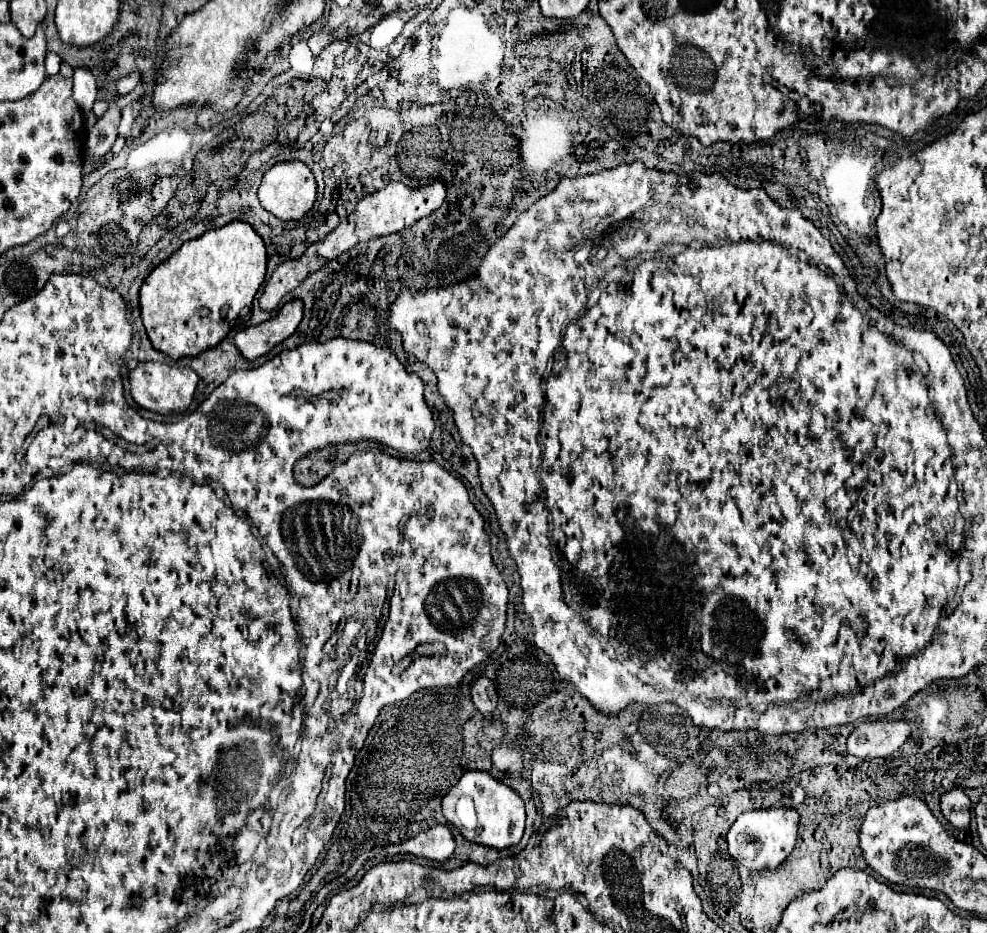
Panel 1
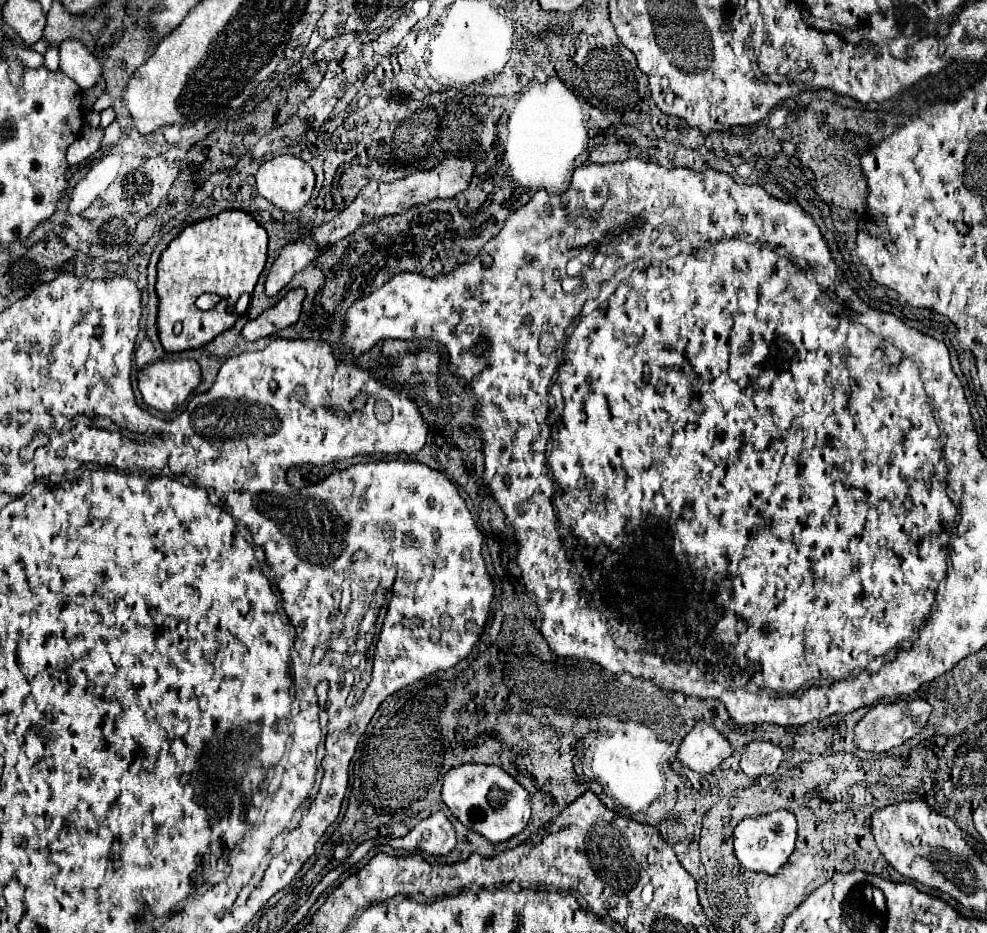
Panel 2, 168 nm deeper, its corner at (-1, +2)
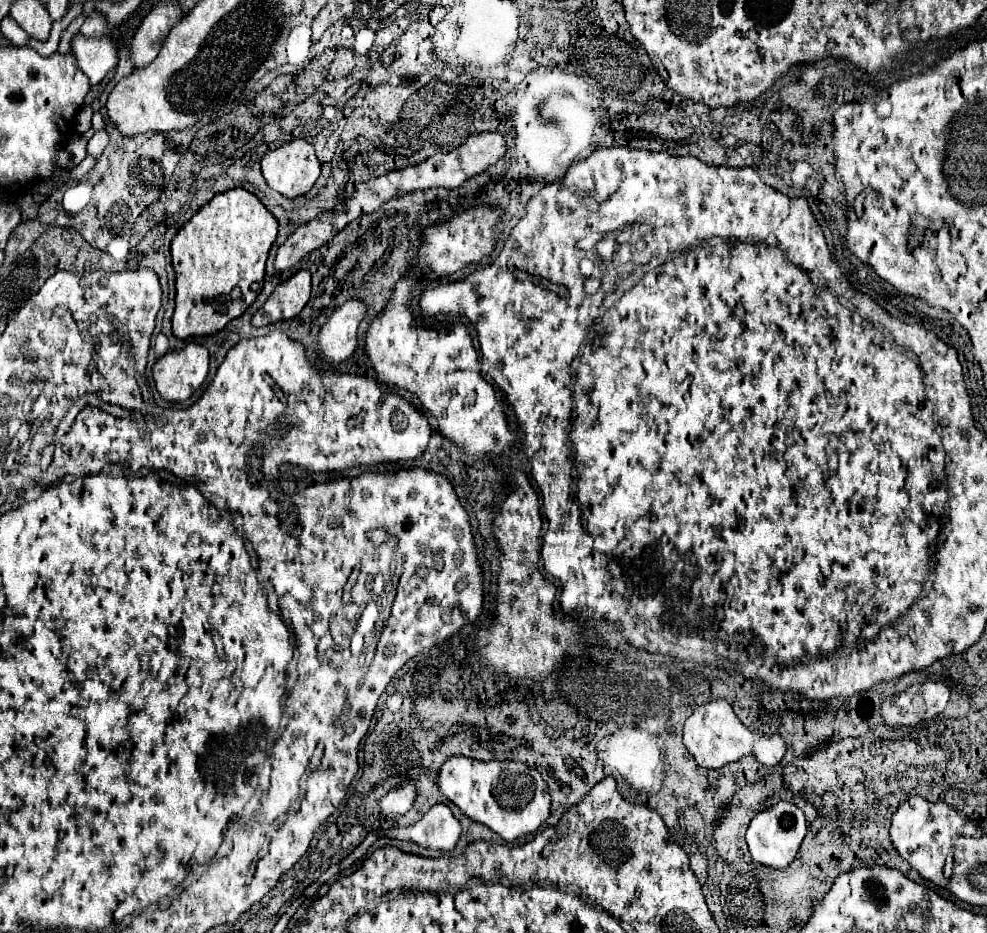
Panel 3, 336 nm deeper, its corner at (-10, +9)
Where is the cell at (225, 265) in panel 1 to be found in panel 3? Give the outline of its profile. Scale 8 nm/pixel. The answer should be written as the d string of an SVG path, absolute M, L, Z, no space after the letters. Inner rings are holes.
M243 188L217 194L205 204L171 240L175 270L175 312L171 320L175 338L209 336L239 318L257 298L257 292L249 290L251 284L263 286L265 262L275 238L277 220L255 194ZM235 288L237 298L231 294Z

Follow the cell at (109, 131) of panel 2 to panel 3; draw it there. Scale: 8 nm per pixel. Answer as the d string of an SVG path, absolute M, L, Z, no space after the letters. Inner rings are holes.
M99 130L99 132L95 132L95 134L91 136L89 146L87 146L87 154L99 158L107 144L109 144L109 134L107 134L107 130Z

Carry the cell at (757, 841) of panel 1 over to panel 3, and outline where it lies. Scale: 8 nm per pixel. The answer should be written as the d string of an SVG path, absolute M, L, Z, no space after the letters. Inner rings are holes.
M781 800L773 808L759 812L751 820L747 828L747 846L749 846L751 858L769 868L787 868L795 860L797 850L805 838L805 832L807 832L807 820L803 810L791 802Z

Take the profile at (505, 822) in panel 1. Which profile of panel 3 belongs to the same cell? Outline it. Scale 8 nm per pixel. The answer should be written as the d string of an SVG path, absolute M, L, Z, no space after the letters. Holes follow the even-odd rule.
M453 756L441 766L439 790L459 806L465 816L489 826L503 840L515 840L537 830L547 820L551 806L541 774L521 762L481 762L477 758Z

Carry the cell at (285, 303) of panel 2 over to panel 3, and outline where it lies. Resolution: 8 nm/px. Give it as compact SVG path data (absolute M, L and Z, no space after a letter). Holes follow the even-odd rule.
M299 270L273 290L269 300L253 316L251 324L261 328L275 324L279 320L295 318L305 308L309 294L311 294L311 274L307 270Z

